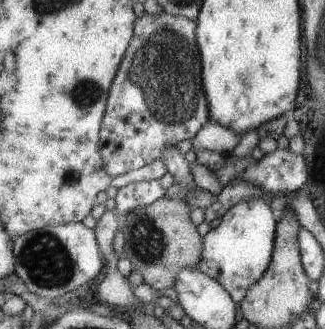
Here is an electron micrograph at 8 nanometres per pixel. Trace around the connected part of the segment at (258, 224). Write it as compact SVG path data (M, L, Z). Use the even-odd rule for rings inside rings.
M246 197L222 215L220 223L201 237L200 261L197 271L220 283L235 303L240 302L248 287L266 271L273 251L276 221L266 199Z

